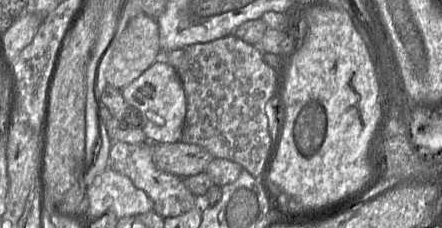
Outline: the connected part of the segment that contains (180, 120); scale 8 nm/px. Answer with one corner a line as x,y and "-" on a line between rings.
163,57
125,86
122,94
127,105
141,112
143,131
150,142
174,143
181,140
187,110
186,95
177,71

